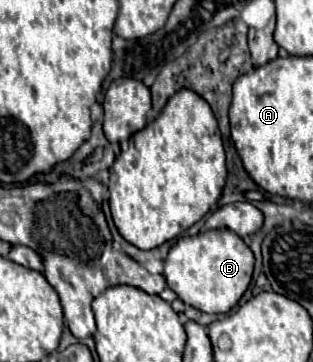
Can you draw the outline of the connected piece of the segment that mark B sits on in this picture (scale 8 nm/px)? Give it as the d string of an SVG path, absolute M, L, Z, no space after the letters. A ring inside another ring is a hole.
M229 229L203 231L195 237L181 237L165 259L167 285L185 305L205 313L229 313L247 291L253 275L253 253L245 241Z

